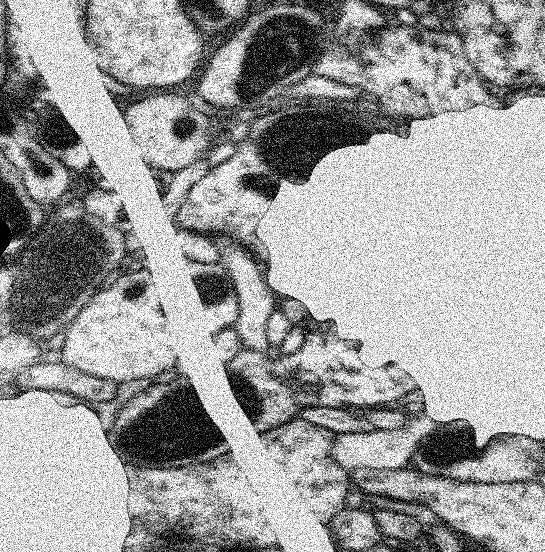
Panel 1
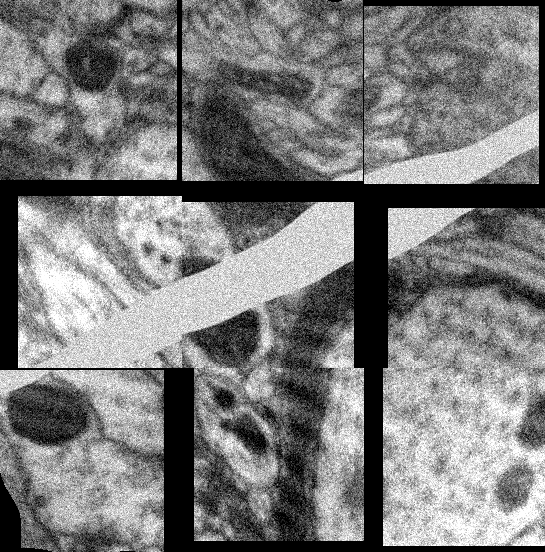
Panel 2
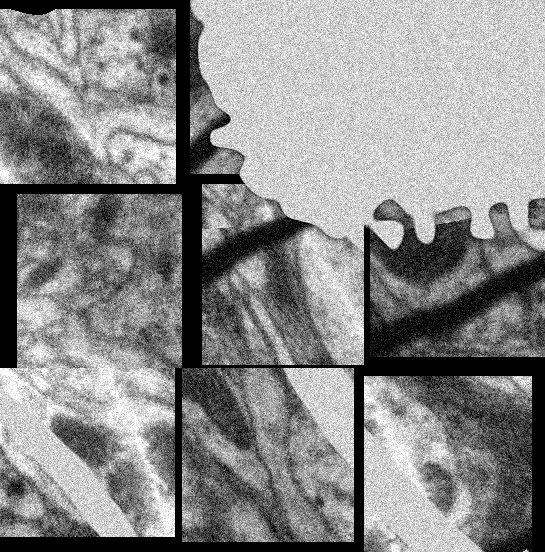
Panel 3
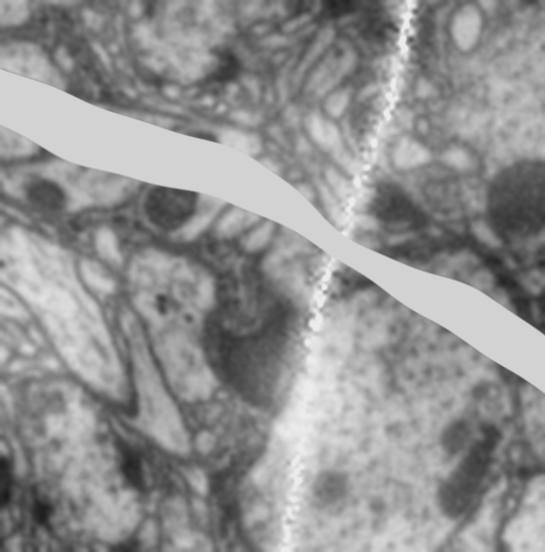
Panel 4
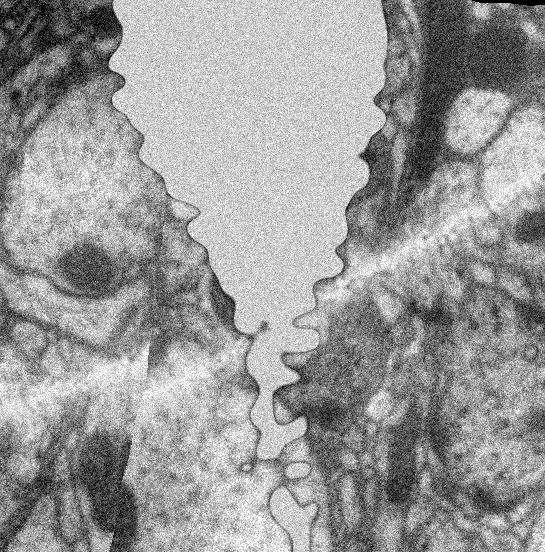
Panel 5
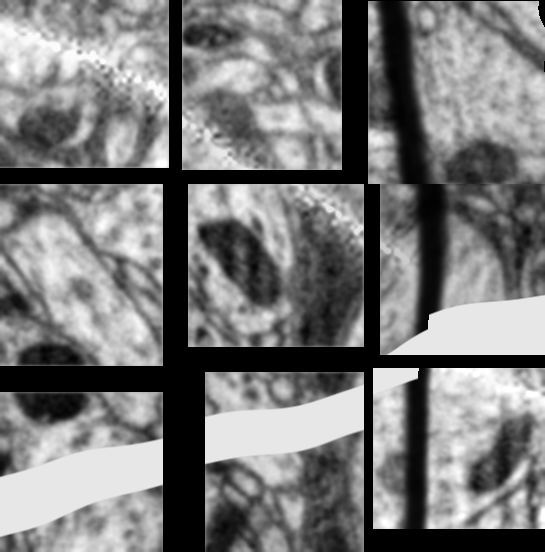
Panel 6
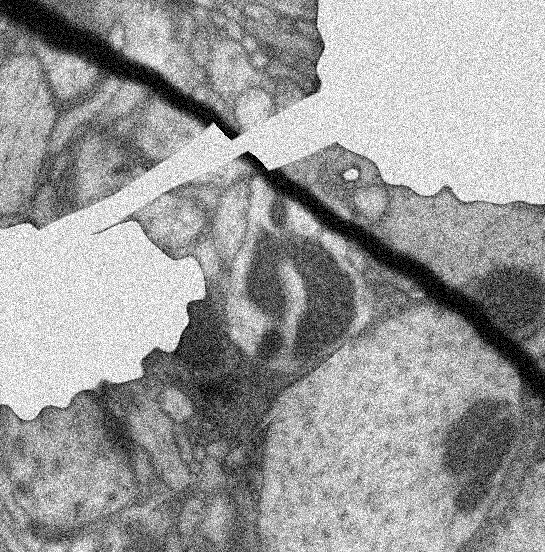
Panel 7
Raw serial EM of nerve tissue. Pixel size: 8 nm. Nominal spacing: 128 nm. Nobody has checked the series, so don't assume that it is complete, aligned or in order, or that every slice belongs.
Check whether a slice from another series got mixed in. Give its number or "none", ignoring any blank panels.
1

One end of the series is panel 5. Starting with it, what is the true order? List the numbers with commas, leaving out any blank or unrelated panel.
5, 7, 4, 6, 2, 3

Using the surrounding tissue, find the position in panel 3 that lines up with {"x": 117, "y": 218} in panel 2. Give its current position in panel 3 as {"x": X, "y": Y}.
{"x": 281, "y": 451}

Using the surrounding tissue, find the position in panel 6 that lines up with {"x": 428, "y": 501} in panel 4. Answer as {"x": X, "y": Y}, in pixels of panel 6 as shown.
{"x": 431, "y": 495}

